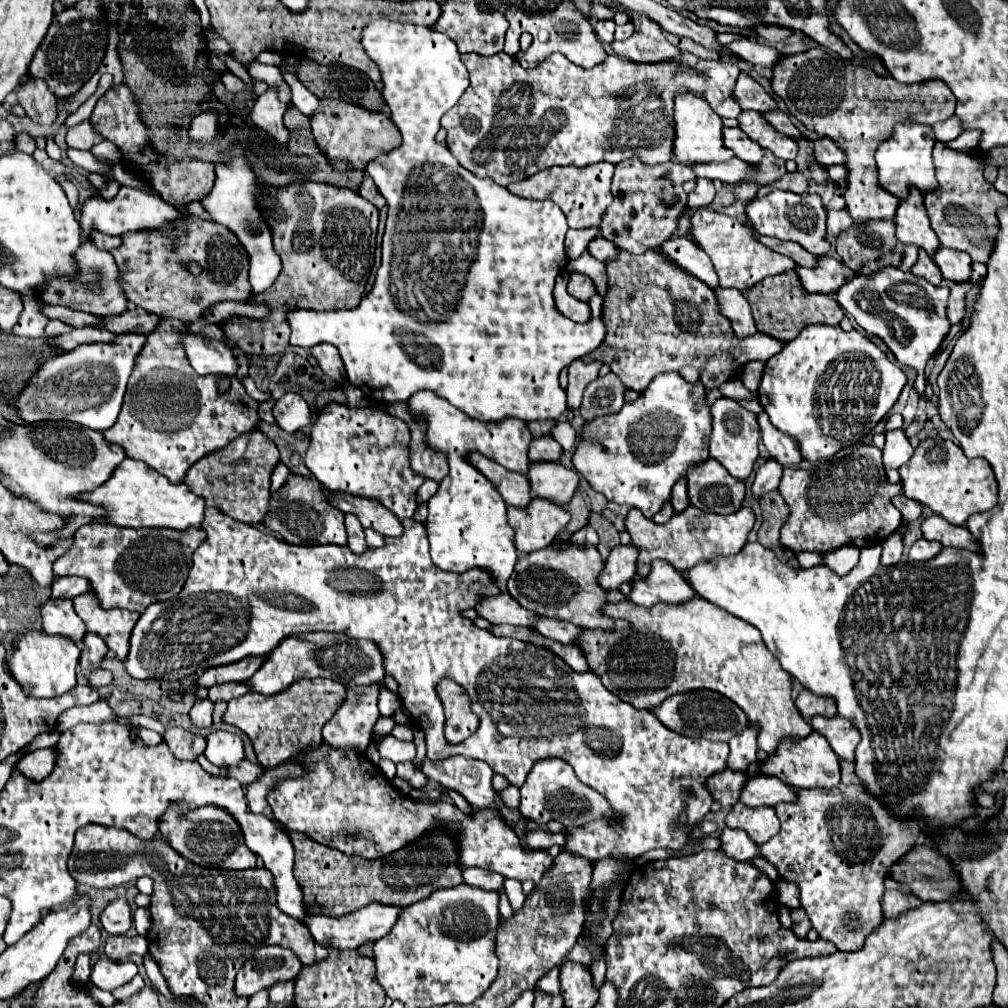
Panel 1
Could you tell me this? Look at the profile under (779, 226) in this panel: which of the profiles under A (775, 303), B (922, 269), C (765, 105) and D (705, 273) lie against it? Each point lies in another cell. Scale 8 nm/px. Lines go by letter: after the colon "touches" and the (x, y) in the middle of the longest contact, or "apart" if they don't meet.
A: apart
B: apart
C: apart
D: apart

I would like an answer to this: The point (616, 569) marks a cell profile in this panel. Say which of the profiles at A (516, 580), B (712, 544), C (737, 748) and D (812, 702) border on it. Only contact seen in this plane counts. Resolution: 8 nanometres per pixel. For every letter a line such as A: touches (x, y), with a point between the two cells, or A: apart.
A: touches (600, 574)
B: touches (637, 557)
C: apart
D: apart

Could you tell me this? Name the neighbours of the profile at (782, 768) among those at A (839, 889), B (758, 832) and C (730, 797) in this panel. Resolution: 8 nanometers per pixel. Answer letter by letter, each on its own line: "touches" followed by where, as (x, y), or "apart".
A: touches (815, 787)
B: apart
C: apart

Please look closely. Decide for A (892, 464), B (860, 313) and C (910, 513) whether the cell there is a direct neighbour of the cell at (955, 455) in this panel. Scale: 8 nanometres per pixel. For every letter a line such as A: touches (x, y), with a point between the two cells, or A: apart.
A: touches (901, 465)
B: apart
C: touches (910, 498)

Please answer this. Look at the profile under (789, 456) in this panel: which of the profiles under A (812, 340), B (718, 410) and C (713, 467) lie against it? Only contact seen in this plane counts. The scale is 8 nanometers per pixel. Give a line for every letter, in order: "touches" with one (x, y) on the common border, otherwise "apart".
A: touches (783, 432)
B: touches (759, 427)
C: apart

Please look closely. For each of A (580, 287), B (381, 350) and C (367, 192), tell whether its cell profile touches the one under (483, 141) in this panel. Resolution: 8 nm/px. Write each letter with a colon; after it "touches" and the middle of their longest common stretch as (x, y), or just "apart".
A: apart
B: touches (471, 171)
C: apart

